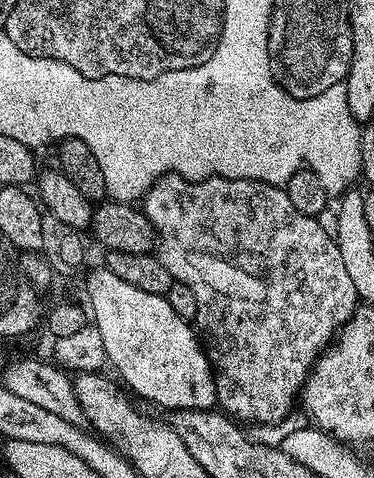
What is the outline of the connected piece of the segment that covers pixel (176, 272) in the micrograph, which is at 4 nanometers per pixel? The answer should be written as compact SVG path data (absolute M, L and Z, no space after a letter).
M168 173L160 177L143 194L142 211L156 232L155 256L159 257L162 267L170 271L173 281L181 281L190 291L194 291L194 299L198 299L198 311L194 322L198 330L208 361L212 364L212 376L216 383L216 400L225 414L239 419L241 422L252 421L256 425L282 422L293 412L298 401L298 394L304 388L304 380L312 372L317 357L328 348L341 325L345 325L356 309L358 298L354 291L354 283L346 266L342 263L342 251L338 251L336 238L319 224L317 218L302 215L294 203L290 203L287 188L271 185L265 181L254 179L226 179L225 177L208 177L205 181L189 181L177 173Z

